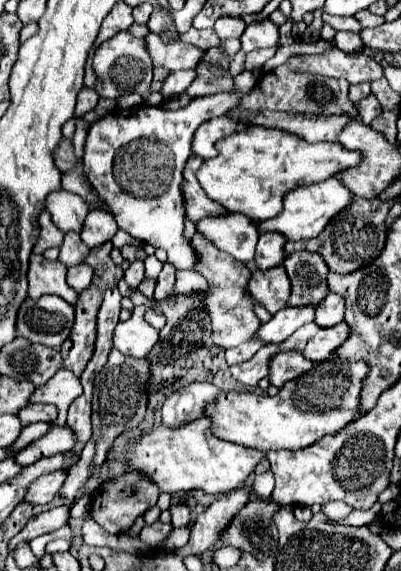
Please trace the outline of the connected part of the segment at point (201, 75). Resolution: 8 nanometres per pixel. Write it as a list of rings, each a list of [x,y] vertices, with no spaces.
[[[210,48],[204,54],[204,60],[196,68],[198,76],[188,86],[186,94],[192,98],[212,96],[218,92],[234,92],[232,76],[228,74],[228,64],[218,48]]]

